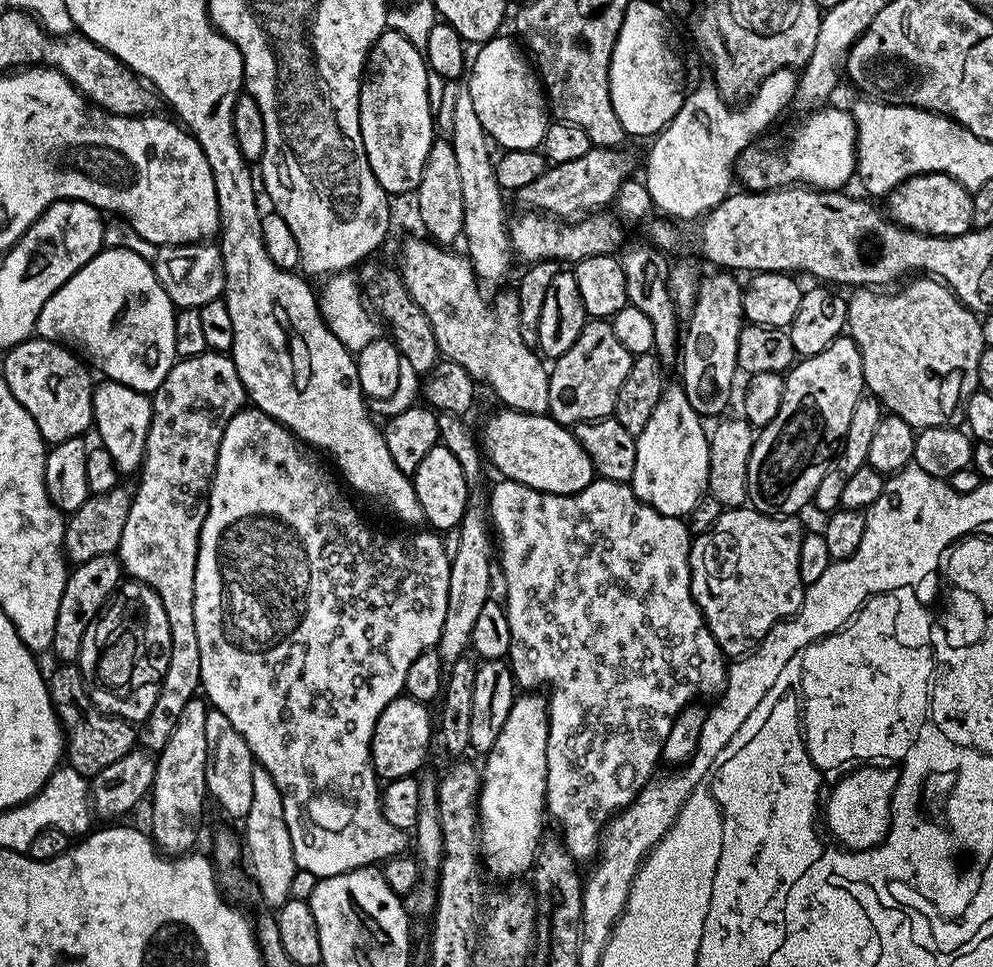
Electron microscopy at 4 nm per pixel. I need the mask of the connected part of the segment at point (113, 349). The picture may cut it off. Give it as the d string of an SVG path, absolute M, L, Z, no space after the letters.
M104 248L89 264L83 264L68 281L42 306L38 314L35 335L42 340L55 340L75 350L93 369L101 368L103 375L128 388L145 394L156 391L178 357L174 346L174 322L177 309L162 290L153 265L138 258L130 250Z

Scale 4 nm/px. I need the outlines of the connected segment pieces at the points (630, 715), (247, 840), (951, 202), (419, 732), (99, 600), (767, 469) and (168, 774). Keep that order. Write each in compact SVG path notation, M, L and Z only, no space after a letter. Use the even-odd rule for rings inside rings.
M603 478L593 479L591 484L588 484L580 492L575 492L569 496L563 496L562 494L550 494L549 492L539 492L534 490L530 486L525 484L519 484L513 480L501 479L500 484L496 484L490 491L488 496L488 506L490 509L490 524L494 529L495 535L498 537L498 564L504 567L504 584L508 587L508 600L506 599L506 611L508 613L508 621L510 622L510 646L508 647L507 659L510 661L510 667L512 675L516 678L516 683L521 689L524 690L536 690L539 684L544 684L549 680L548 688L549 692L546 692L546 699L548 701L548 745L546 746L546 812L549 817L552 816L560 823L560 828L564 831L562 835L562 843L567 848L569 854L576 862L582 862L582 860L591 861L598 852L598 837L601 835L602 829L607 825L610 817L619 812L620 809L625 808L627 804L632 803L632 799L644 789L645 784L649 783L653 779L654 773L652 771L656 768L656 763L659 765L662 760L662 753L664 751L664 743L666 742L666 734L670 734L670 726L674 722L674 718L679 714L682 709L688 704L693 703L697 698L704 698L700 696L716 696L719 697L724 691L724 682L726 679L726 657L722 652L719 656L716 656L716 649L719 648L718 642L714 637L708 640L711 636L710 630L706 626L704 621L700 624L700 621L704 619L702 614L696 616L699 606L692 608L694 598L688 600L689 594L692 593L692 587L690 586L690 566L684 568L684 563L687 560L684 558L684 552L690 554L692 549L692 541L694 539L691 532L688 530L688 525L681 517L678 516L667 516L662 514L658 510L651 508L649 504L643 504L634 493L632 493L631 483L625 482L619 484L613 480L605 480Z
M259 766L254 770L254 798L250 801L250 814L243 817L242 824L244 824L242 840L246 845L246 860L250 865L250 875L256 882L259 899L265 900L269 904L265 904L269 909L280 908L293 895L292 883L295 882L296 876L298 877L296 855L282 810L282 794L278 794L274 778L270 778L270 774Z
M924 172L903 180L888 193L886 203L887 215L895 224L927 236L961 236L973 227L972 193L947 172Z
M401 694L392 700L376 719L372 735L372 765L381 781L416 776L428 758L434 739L434 720L428 717L429 705Z
M115 555L90 558L69 571L68 581L62 593L62 603L58 606L58 622L54 625L54 638L50 649L51 655L57 656L55 658L57 661L79 661L82 638L86 630L101 615L102 609L117 591L121 580L122 565Z
M847 334L830 342L826 350L793 363L783 379L784 393L778 414L756 432L748 467L747 503L767 516L796 516L815 501L818 482L822 482L850 426L850 418L854 418L854 406L858 406L866 392L860 351Z
M193 698L178 717L170 742L156 756L156 777L152 783L152 828L150 835L157 849L168 854L184 854L196 844L196 827L204 812L206 801L206 718L210 708L203 699ZM201 700L201 701L200 701Z

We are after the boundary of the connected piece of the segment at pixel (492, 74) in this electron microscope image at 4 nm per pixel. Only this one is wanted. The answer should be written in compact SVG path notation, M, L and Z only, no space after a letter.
M497 34L491 40L483 41L479 45L480 53L477 54L476 61L473 64L471 61L470 71L466 76L466 90L474 102L478 122L482 122L485 132L495 143L497 140L501 144L501 149L539 149L544 143L544 135L550 123L550 112L546 107L546 96L537 73L521 45L517 44L507 40L504 34Z

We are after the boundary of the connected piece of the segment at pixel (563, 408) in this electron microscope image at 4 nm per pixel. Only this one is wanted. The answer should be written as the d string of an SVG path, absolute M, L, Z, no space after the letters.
M592 318L585 323L582 334L566 350L566 354L555 357L551 365L548 385L550 402L548 412L552 419L565 426L575 426L587 420L601 420L604 416L615 413L618 402L618 390L630 374L632 353L618 342L611 323L604 318Z

